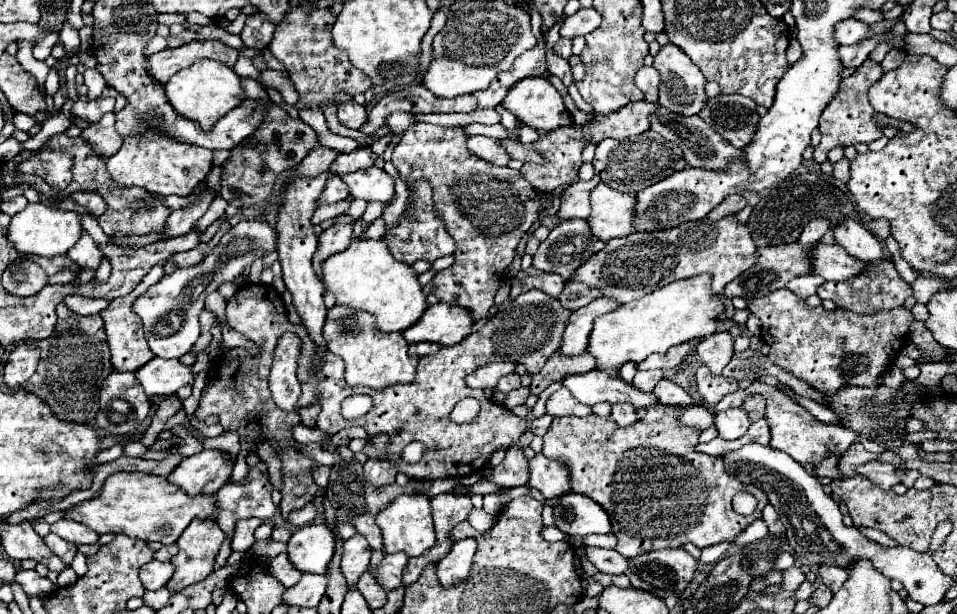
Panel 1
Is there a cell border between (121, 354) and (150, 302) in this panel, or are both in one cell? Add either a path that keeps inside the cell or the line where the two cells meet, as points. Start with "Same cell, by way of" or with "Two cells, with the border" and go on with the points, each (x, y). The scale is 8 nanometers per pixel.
Two cells, with the border (154, 353), (147, 345), (141, 318), (135, 314), (132, 307), (133, 303), (142, 294), (145, 294), (150, 286), (157, 284), (162, 277)

